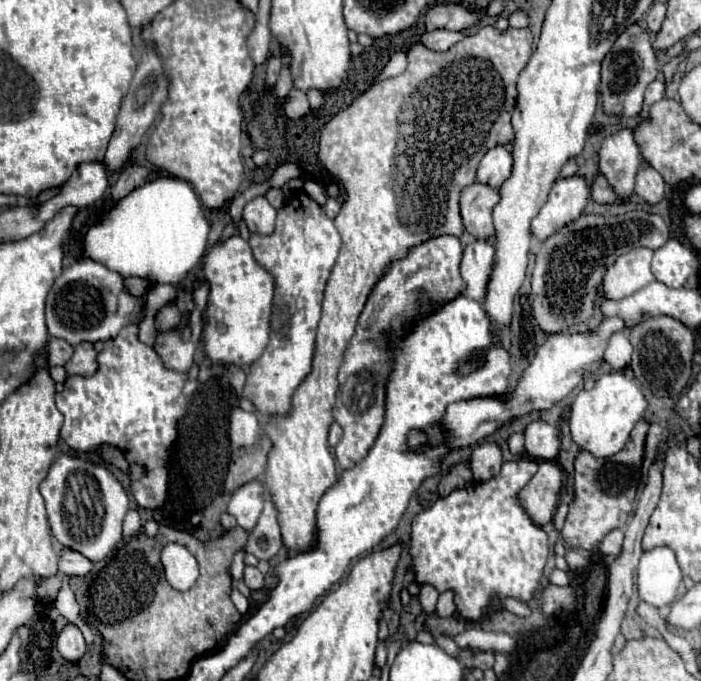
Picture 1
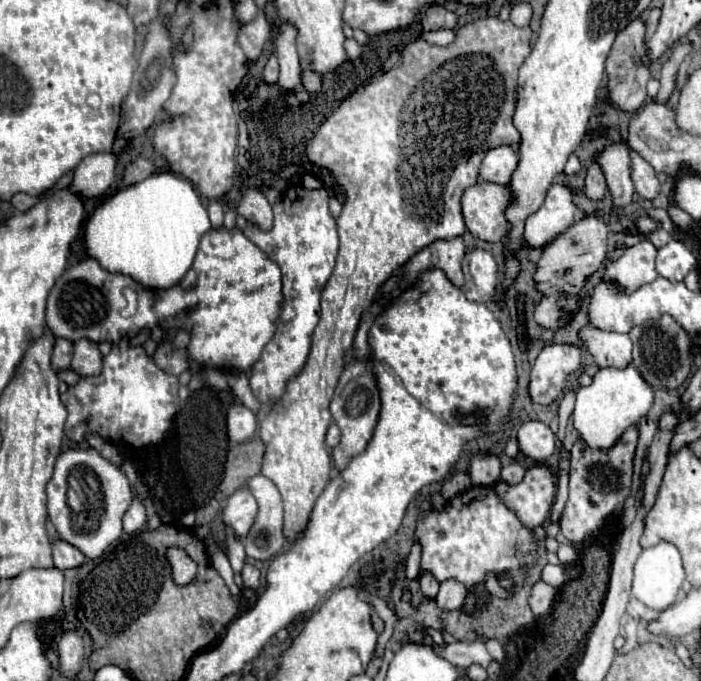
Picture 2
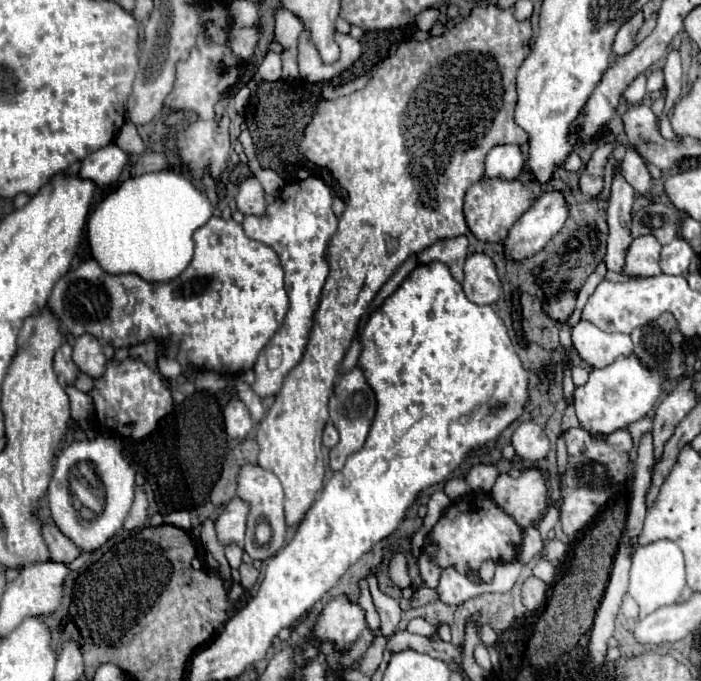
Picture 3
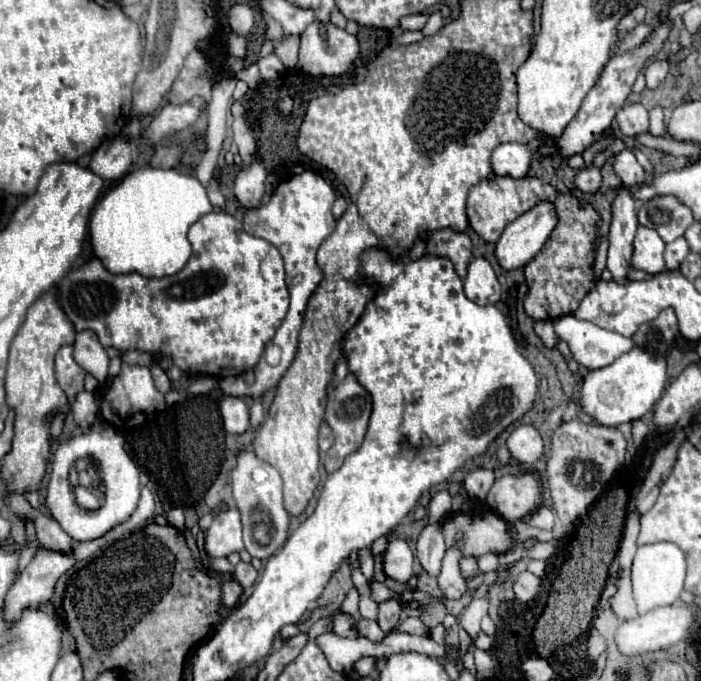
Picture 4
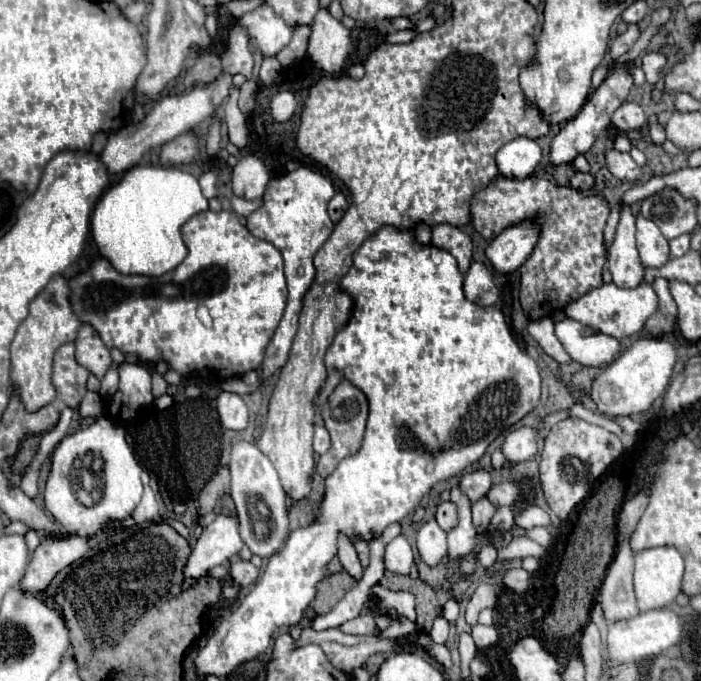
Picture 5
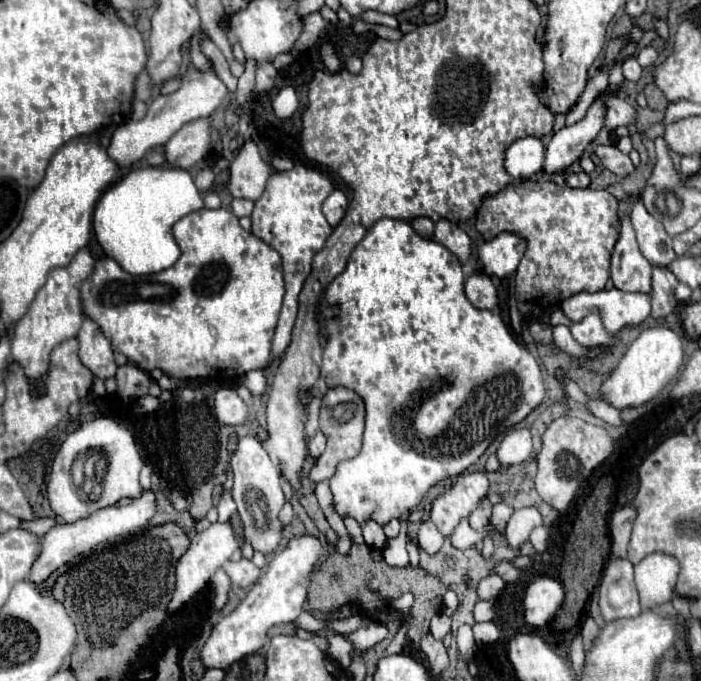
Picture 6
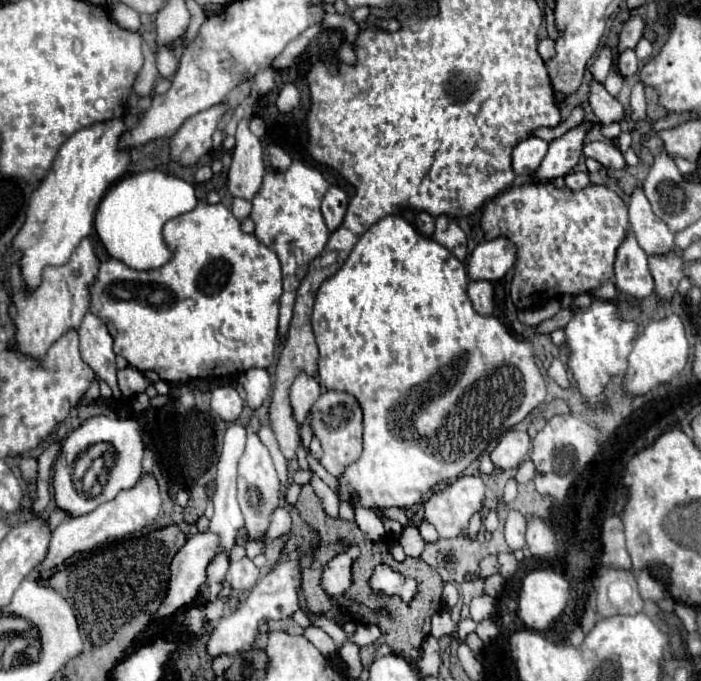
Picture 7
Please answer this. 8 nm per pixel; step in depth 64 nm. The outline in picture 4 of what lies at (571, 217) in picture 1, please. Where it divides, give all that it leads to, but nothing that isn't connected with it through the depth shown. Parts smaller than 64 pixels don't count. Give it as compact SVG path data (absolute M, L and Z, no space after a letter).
M542 200L532 210L508 224L496 242L496 258L502 268L514 270L530 262L546 244L558 226L558 210L554 202Z

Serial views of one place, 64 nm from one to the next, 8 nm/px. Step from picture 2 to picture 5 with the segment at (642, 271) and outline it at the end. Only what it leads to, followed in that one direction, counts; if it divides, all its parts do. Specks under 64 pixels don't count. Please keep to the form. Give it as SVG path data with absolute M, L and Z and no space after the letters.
M636 216L636 246L642 266L662 268L668 262L668 240L652 220Z

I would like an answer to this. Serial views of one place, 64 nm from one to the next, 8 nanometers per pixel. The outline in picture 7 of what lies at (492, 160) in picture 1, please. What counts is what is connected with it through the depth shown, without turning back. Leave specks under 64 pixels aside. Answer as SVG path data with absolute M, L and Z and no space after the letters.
M530 136L522 142L518 142L512 150L512 170L516 176L528 176L534 174L540 168L540 162L548 150L548 142Z

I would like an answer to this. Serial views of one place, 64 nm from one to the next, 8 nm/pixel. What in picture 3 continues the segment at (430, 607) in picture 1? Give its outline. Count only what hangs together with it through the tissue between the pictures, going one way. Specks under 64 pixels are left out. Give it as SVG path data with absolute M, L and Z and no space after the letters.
M422 552L422 556L420 556L418 568L420 568L420 576L422 576L424 586L426 586L426 588L436 590L438 580L440 580L440 570L438 570L438 566L436 566L436 564L432 564L432 562L428 560L428 556L426 556L424 552Z

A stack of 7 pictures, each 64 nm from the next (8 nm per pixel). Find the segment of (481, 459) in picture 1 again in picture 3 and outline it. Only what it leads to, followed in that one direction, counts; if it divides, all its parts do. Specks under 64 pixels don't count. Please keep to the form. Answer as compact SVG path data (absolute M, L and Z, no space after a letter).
M474 464L466 476L474 492L490 492L496 478L498 478L496 464Z

